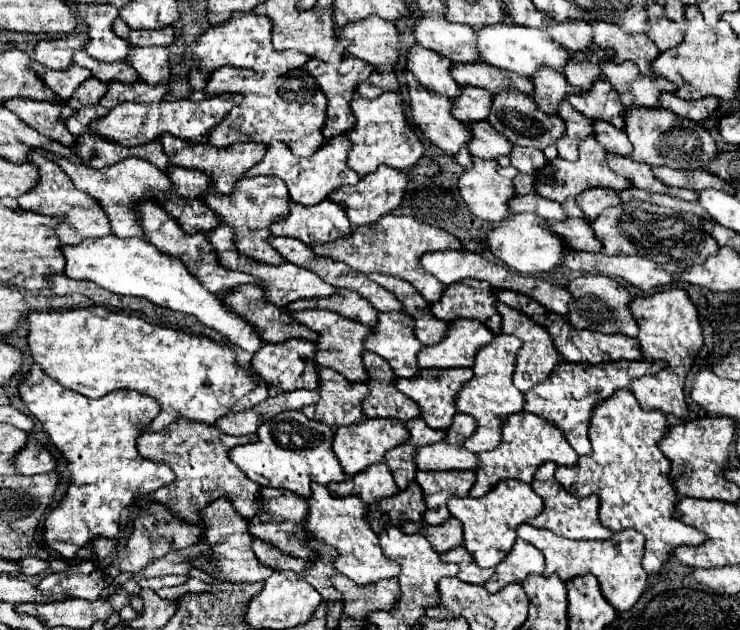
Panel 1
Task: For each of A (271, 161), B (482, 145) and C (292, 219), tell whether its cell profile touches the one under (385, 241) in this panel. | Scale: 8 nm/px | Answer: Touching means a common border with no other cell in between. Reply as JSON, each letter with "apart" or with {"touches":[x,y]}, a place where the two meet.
{"A":"apart","B":"apart","C":{"touches":[333,240]}}

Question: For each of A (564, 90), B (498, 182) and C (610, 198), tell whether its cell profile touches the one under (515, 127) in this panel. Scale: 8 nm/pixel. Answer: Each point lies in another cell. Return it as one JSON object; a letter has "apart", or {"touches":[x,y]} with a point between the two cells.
{"A":{"touches":[540,108]},"B":"apart","C":"apart"}

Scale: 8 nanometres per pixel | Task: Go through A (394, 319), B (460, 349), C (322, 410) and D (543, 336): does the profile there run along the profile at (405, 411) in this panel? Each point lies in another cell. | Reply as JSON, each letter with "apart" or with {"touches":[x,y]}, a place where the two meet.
{"A":{"touches":[383,358]},"B":"apart","C":{"touches":[363,399]},"D":"apart"}

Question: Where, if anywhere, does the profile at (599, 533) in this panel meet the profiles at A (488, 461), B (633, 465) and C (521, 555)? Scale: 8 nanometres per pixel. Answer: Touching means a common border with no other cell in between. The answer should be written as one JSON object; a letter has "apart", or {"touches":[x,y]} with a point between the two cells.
{"A":{"touches":[540,466]},"B":{"touches":[583,497]},"C":"apart"}

